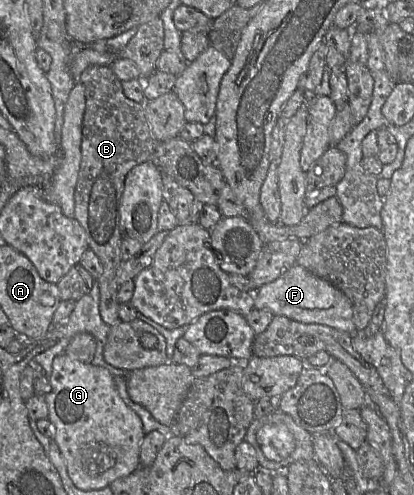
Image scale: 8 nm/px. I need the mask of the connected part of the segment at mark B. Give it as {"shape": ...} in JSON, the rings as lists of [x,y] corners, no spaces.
{"shape":[[[89,66],[81,73],[77,83],[82,84],[84,87],[86,108],[83,118],[81,163],[74,192],[74,219],[84,229],[88,247],[98,256],[103,267],[103,273],[98,279],[100,290],[99,312],[102,320],[112,327],[120,322],[118,313],[120,303],[117,299],[120,285],[116,283],[115,276],[117,268],[122,262],[121,240],[123,231],[120,224],[120,204],[125,178],[135,166],[151,161],[151,155],[160,141],[152,134],[145,115],[145,105],[136,103],[125,96],[122,81],[115,76],[110,66]]]}

